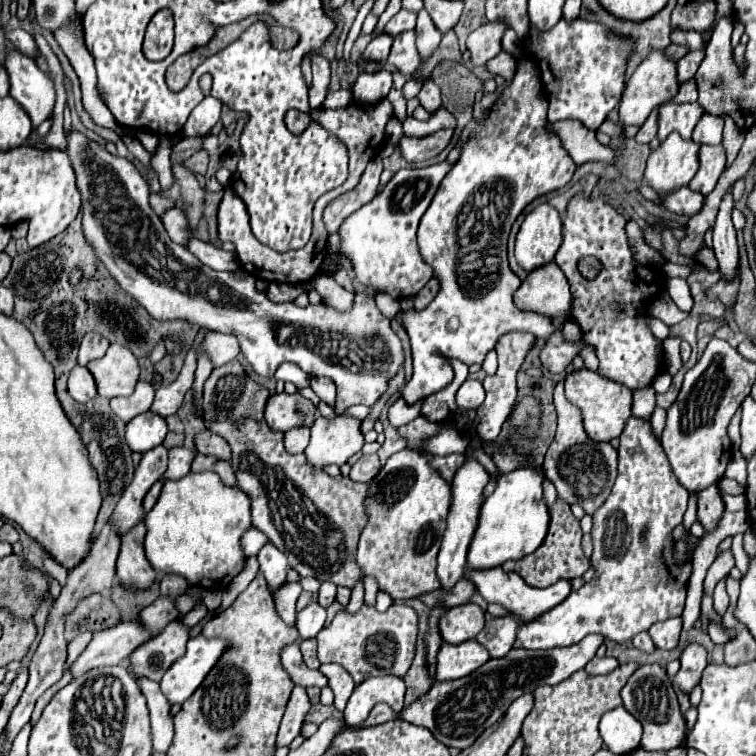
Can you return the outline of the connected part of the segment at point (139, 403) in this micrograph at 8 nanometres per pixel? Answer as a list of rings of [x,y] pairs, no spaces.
[[[140,380],[136,384],[134,394],[126,396],[126,398],[112,398],[110,406],[114,410],[114,414],[118,414],[124,422],[130,422],[134,416],[150,410],[150,404],[154,400],[154,386],[150,382]]]

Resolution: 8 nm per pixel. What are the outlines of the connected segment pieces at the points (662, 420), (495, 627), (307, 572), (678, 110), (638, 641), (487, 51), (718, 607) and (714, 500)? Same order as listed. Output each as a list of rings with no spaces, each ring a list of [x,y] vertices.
[[[656,406],[650,424],[652,424],[652,428],[654,428],[654,434],[656,434],[658,440],[660,440],[660,438],[662,438],[662,428],[666,426],[666,410],[660,408],[660,406]]]
[[[512,616],[492,618],[490,622],[486,622],[484,630],[476,636],[476,640],[490,652],[492,658],[502,658],[506,656],[506,652],[512,650],[518,626],[518,620],[514,620]]]
[[[238,420],[238,424],[204,422],[204,426],[214,434],[220,434],[230,444],[230,464],[236,474],[236,484],[252,498],[252,524],[264,532],[282,554],[286,554],[290,568],[296,570],[302,578],[314,576],[318,580],[328,580],[336,586],[346,586],[352,590],[362,580],[362,570],[356,564],[356,546],[358,536],[366,526],[366,484],[352,482],[344,476],[332,478],[326,472],[314,472],[314,468],[306,464],[304,454],[286,452],[284,434],[270,430],[264,420]]]
[[[666,102],[658,108],[658,140],[666,140],[670,132],[680,132],[682,138],[690,140],[692,130],[696,122],[702,118],[704,108],[694,104],[678,104],[678,102]]]
[[[640,632],[638,636],[634,636],[634,646],[636,648],[640,648],[640,650],[644,650],[644,652],[654,652],[656,648],[654,648],[654,644],[652,644],[652,640],[650,640],[650,636],[648,636],[648,632]]]
[[[502,20],[486,22],[484,26],[480,26],[478,30],[474,30],[468,36],[466,46],[472,54],[474,64],[478,64],[478,66],[486,64],[490,58],[494,58],[500,52],[500,38],[506,28],[508,28],[508,24]]]
[[[726,576],[718,582],[712,595],[715,611],[723,616],[729,607],[729,597],[725,584]]]
[[[710,486],[702,492],[698,492],[698,512],[696,518],[704,526],[706,532],[714,530],[718,526],[718,520],[724,512],[724,502],[720,498],[720,492],[716,486]]]

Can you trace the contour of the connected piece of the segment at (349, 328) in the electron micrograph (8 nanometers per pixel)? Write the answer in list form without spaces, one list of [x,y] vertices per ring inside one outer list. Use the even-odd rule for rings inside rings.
[[[70,132],[66,138],[68,156],[82,194],[84,234],[116,282],[154,318],[184,318],[208,330],[234,334],[240,342],[242,354],[258,376],[274,376],[280,364],[294,362],[310,376],[326,376],[334,380],[338,388],[334,404],[336,414],[344,414],[354,404],[374,406],[380,400],[388,390],[390,380],[404,366],[404,350],[400,338],[390,326],[390,318],[378,310],[374,296],[368,292],[354,292],[354,304],[346,312],[338,312],[324,302],[306,308],[300,308],[294,302],[270,302],[262,292],[256,292],[254,276],[216,272],[166,236],[160,216],[150,208],[150,188],[130,160],[112,156],[106,148],[100,148],[80,132]],[[294,328],[298,328],[298,332],[302,332],[302,328],[310,328],[310,332],[314,328],[320,332],[340,332],[342,336],[352,336],[352,340],[380,336],[384,342],[385,358],[379,370],[352,372],[350,368],[342,368],[338,360],[328,360],[308,344],[302,344],[302,340],[294,340]]]

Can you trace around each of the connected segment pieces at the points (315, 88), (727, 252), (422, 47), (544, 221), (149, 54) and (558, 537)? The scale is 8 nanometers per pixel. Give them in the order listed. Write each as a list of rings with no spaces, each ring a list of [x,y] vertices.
[[[316,56],[312,60],[312,84],[308,88],[310,108],[314,110],[322,108],[322,102],[328,94],[328,86],[330,86],[330,62],[324,56]]]
[[[726,194],[720,204],[720,212],[714,226],[714,254],[718,260],[718,272],[726,282],[732,282],[738,274],[738,244],[730,214],[732,214],[732,194]]]
[[[422,10],[418,14],[418,24],[416,24],[416,46],[418,46],[422,60],[432,56],[432,52],[438,48],[440,40],[442,40],[442,34],[434,26],[430,14],[426,10]]]
[[[540,204],[526,214],[516,236],[516,260],[530,272],[554,260],[562,244],[562,220],[554,206]]]
[[[160,10],[148,24],[144,38],[144,56],[150,60],[162,60],[172,52],[174,44],[174,18],[170,10]]]
[[[546,480],[544,490],[546,490],[544,496],[546,496],[546,504],[550,508],[552,520],[550,520],[550,530],[548,530],[548,536],[546,536],[542,548],[538,548],[538,552],[534,552],[530,556],[524,556],[522,560],[512,560],[512,562],[502,564],[502,568],[506,572],[516,572],[518,576],[522,576],[522,580],[526,580],[526,584],[532,584],[534,588],[546,588],[562,578],[566,578],[566,580],[578,578],[590,568],[590,560],[584,556],[582,546],[580,546],[580,540],[582,540],[580,522],[570,512],[570,504],[558,500],[556,488],[550,480]]]

